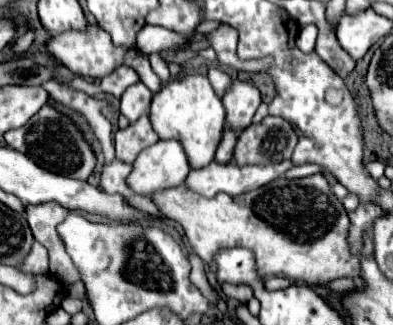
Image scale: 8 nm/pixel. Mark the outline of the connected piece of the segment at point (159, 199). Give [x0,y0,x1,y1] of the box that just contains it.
[151,174,359,284]

